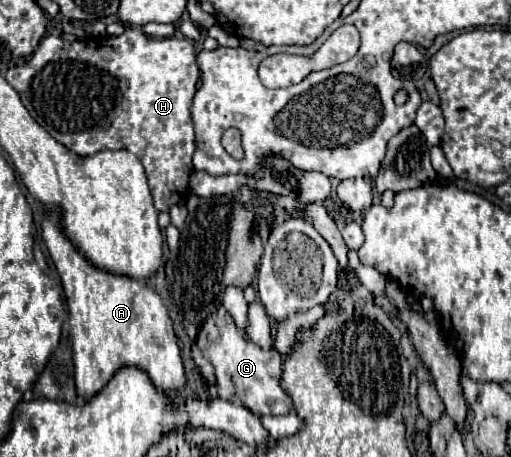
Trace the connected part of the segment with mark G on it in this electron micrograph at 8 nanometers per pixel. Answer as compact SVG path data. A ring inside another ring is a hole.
M218 308L216 316L206 320L206 324L200 328L196 344L202 352L202 356L214 366L216 382L208 384L204 378L204 386L210 398L222 398L230 400L234 404L242 404L250 408L256 416L266 414L288 414L292 410L292 398L282 390L280 376L282 376L282 356L272 350L266 352L258 348L254 342L244 340L232 320L232 316L222 308Z

